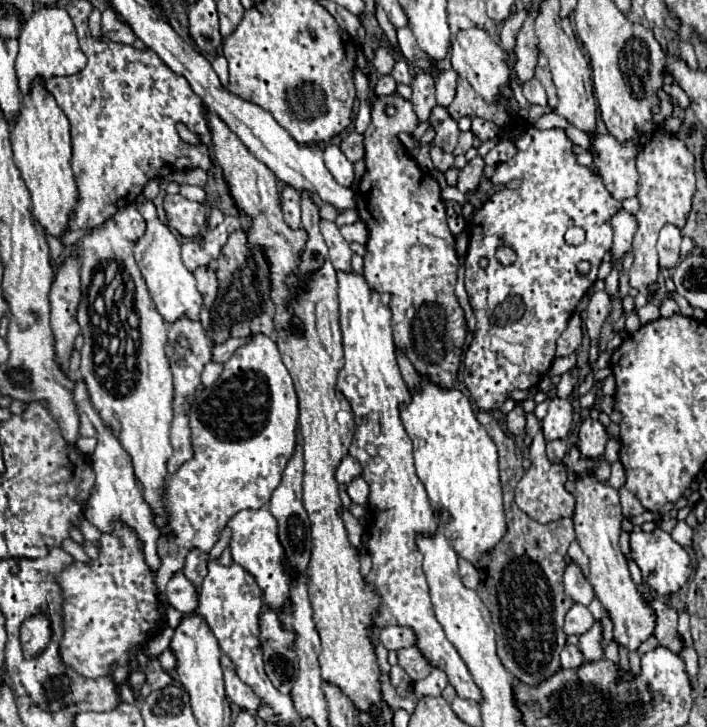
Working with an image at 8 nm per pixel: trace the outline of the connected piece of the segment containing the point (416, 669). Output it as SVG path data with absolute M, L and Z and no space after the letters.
M416 646L398 650L398 664L408 672L408 676L410 676L414 682L426 678L426 676L430 674L430 670L432 670L430 662L424 658L424 654L422 654Z

